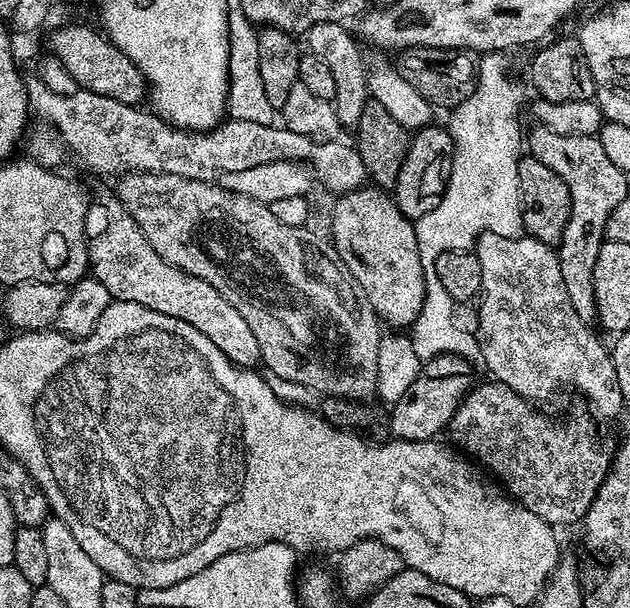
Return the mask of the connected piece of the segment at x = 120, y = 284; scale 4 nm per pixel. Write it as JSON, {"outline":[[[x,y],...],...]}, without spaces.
{"outline":[[[108,194],[89,203],[84,237],[88,239],[90,274],[110,290],[113,300],[138,302],[138,306],[158,310],[158,314],[170,314],[182,318],[182,322],[190,322],[194,330],[202,330],[202,334],[226,354],[231,364],[241,369],[248,370],[261,363],[258,338],[254,338],[254,330],[246,326],[246,318],[242,318],[242,314],[226,302],[224,293],[214,290],[210,282],[178,270],[178,266],[163,260],[158,250],[146,242],[146,234],[138,230],[138,222],[130,218],[117,196]]]}

